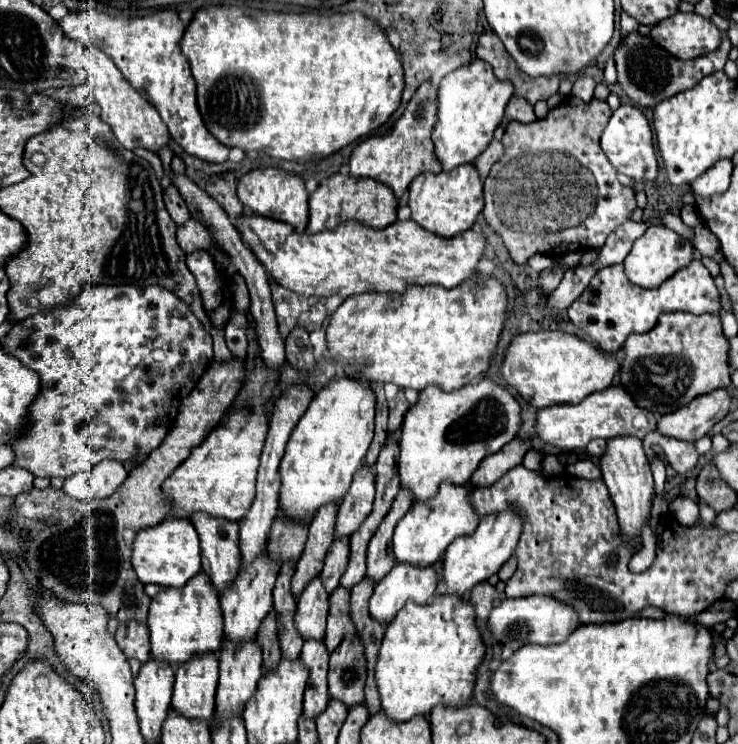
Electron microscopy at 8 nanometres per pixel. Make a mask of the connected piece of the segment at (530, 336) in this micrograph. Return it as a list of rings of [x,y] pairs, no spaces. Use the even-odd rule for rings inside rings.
[[[538,330],[520,334],[512,340],[504,356],[502,376],[504,382],[516,388],[534,408],[546,408],[556,404],[578,404],[588,394],[606,390],[612,386],[618,368],[620,362],[614,356],[574,334],[562,330]]]

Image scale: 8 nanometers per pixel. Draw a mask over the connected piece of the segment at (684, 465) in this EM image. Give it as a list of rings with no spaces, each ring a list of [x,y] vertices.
[[[648,432],[644,438],[644,446],[648,448],[650,442],[660,444],[664,448],[664,454],[670,462],[670,466],[678,472],[678,474],[688,474],[696,464],[698,464],[698,452],[694,442],[680,442],[678,438],[668,438],[656,432]]]

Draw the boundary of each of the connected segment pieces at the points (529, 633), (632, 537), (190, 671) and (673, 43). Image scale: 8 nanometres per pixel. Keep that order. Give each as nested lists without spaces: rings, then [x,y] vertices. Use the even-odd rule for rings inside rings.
[[[528,596],[528,598],[506,598],[498,608],[492,610],[490,622],[488,622],[494,638],[510,648],[518,650],[524,644],[560,644],[564,642],[578,626],[580,618],[576,618],[576,610],[570,606],[564,606],[562,602],[556,602],[548,596]]]
[[[638,438],[606,440],[606,450],[600,456],[600,470],[602,470],[602,480],[608,486],[610,498],[616,504],[616,512],[618,512],[622,532],[624,532],[628,542],[636,542],[640,536],[644,518],[648,514],[648,508],[650,508],[650,498],[652,498],[652,488],[654,488],[650,464],[644,456],[642,440],[638,440]]]
[[[208,654],[208,658],[196,658],[196,662],[188,662],[188,666],[180,666],[176,670],[172,708],[188,718],[210,720],[212,712],[214,712],[216,684],[218,684],[218,658],[216,658],[216,654]]]
[[[684,12],[662,20],[650,30],[650,38],[680,60],[694,60],[714,52],[720,46],[720,36],[722,32],[708,18]]]

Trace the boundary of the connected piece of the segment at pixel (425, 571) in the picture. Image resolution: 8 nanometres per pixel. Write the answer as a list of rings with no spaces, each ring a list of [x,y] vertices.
[[[394,564],[394,568],[384,576],[370,598],[370,614],[374,620],[380,620],[384,624],[390,624],[392,618],[398,614],[398,610],[408,602],[408,598],[416,598],[416,604],[426,604],[436,592],[436,570],[432,566],[426,568],[414,568],[414,566],[400,566]]]

